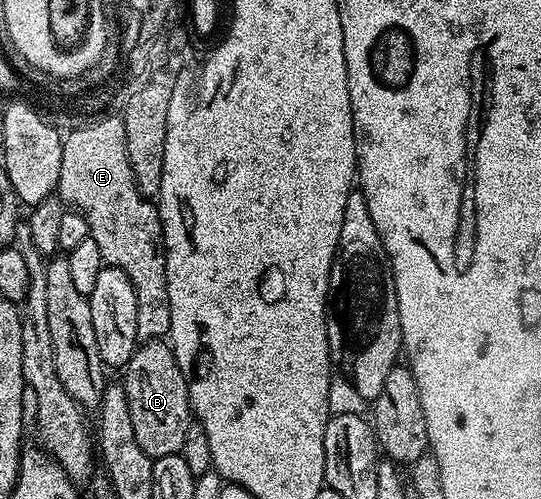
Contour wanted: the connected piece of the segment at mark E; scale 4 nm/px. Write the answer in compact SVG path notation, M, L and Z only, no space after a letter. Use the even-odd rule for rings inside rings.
M111 114L105 123L96 123L77 135L72 135L68 145L62 144L62 173L58 194L69 208L80 211L86 217L88 234L98 245L105 264L122 269L134 284L138 301L138 340L160 341L170 329L170 293L166 293L166 265L160 237L160 209L149 196L140 194L130 169L130 157L126 153L126 129L119 114Z

